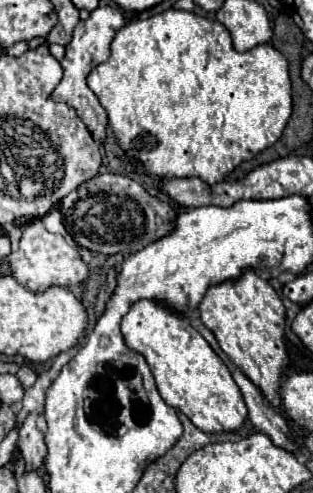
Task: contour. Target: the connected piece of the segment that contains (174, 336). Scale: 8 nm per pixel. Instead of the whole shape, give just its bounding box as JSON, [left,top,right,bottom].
[121,301,247,433]

